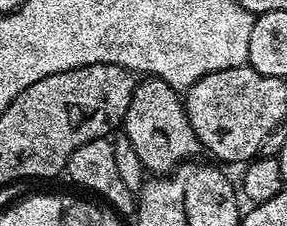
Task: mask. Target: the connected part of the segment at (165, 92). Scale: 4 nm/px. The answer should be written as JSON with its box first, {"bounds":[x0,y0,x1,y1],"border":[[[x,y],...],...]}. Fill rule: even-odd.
{"bounds":[121,77,200,176],"border":[[[146,77],[139,82],[132,93],[132,101],[128,105],[121,130],[128,141],[132,141],[132,149],[136,149],[147,172],[155,176],[165,175],[179,163],[193,160],[197,156],[194,154],[200,151],[198,137],[186,116],[179,92],[157,77]]]}

